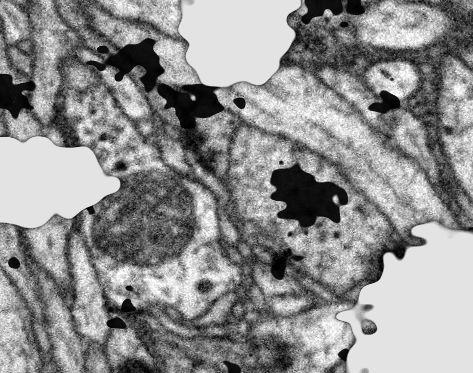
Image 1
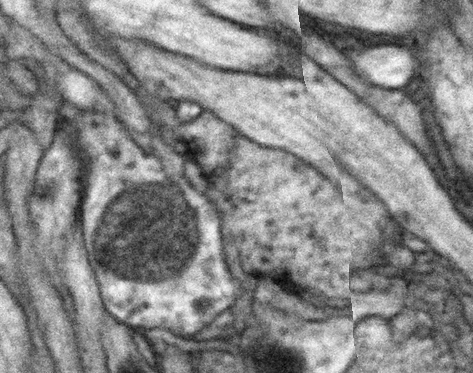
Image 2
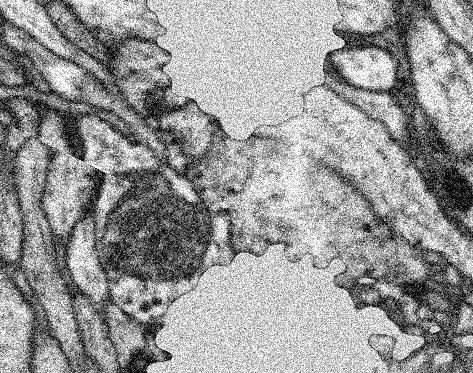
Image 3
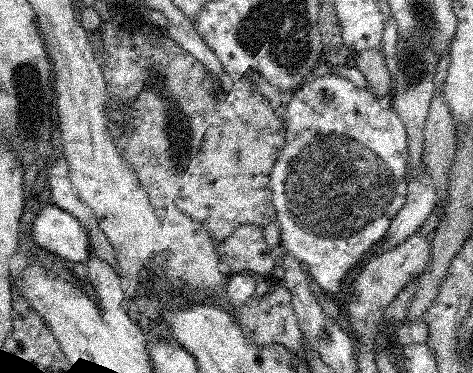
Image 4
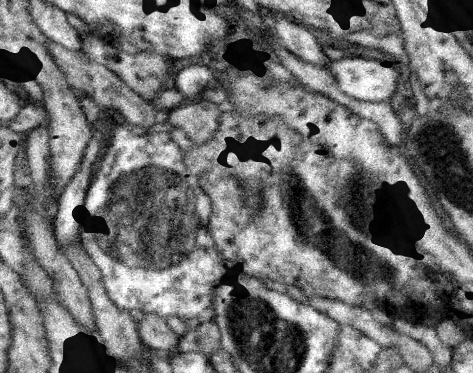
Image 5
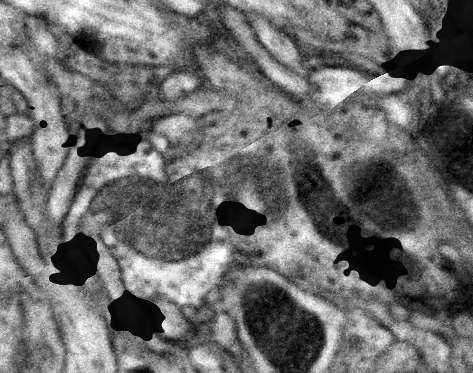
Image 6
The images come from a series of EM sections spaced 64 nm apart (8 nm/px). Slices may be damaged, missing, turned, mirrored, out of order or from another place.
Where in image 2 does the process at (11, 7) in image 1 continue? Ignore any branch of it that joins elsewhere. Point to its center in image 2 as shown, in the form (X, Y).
(21, 44)

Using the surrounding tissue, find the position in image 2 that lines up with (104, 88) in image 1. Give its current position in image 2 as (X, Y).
(105, 102)

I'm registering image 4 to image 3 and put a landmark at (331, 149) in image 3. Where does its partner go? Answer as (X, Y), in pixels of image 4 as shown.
(121, 173)

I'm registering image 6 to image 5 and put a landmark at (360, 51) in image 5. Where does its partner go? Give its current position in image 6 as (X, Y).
(343, 60)

